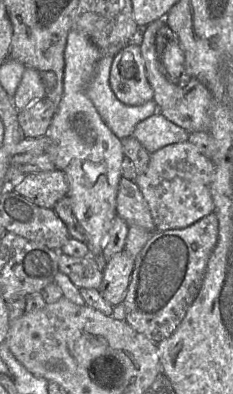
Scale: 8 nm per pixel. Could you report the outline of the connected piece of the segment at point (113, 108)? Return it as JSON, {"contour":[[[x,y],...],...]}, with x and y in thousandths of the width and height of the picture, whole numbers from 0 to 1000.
{"contour":[[[433,145],[373,241],[472,330],[519,355],[558,348],[592,312],[678,284],[661,254],[597,269],[515,259],[472,218],[485,145]]]}

